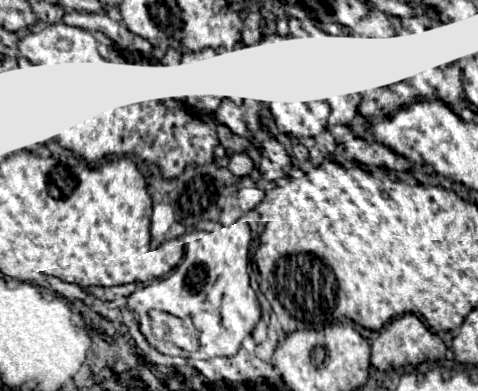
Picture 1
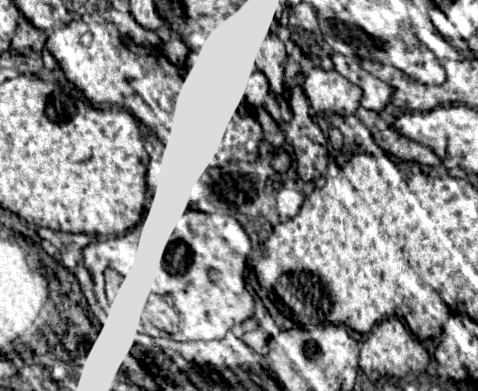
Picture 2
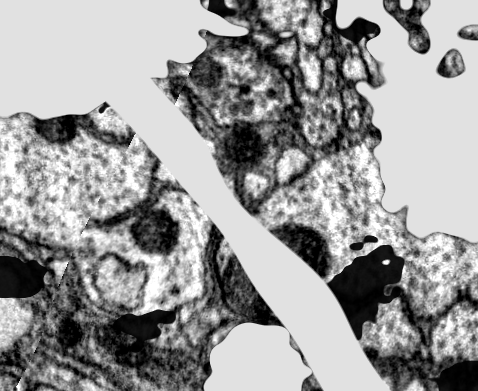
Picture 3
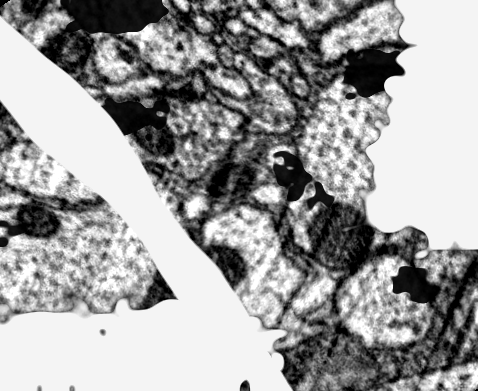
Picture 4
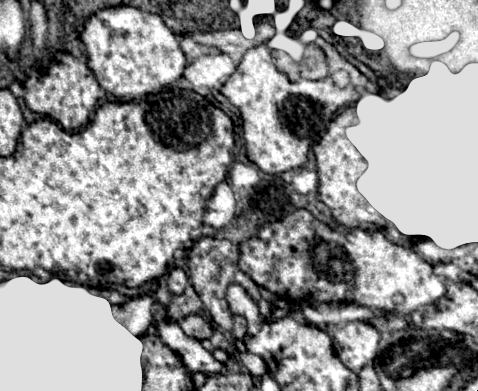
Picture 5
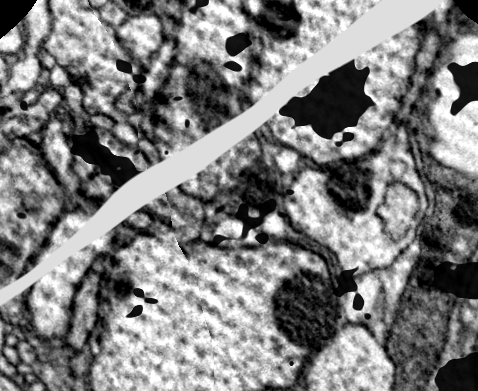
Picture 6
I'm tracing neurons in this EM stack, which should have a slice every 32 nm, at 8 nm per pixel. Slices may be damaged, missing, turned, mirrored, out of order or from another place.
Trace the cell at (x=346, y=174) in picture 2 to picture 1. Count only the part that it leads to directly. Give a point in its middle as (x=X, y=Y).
(x=383, y=240)

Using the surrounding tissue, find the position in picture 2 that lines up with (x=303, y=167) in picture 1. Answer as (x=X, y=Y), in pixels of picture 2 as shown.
(x=337, y=160)

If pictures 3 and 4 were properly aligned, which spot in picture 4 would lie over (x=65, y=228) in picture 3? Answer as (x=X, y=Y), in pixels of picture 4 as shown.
(x=109, y=300)

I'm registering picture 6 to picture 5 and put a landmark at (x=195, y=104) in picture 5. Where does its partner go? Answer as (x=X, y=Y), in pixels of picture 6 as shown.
(x=324, y=299)

